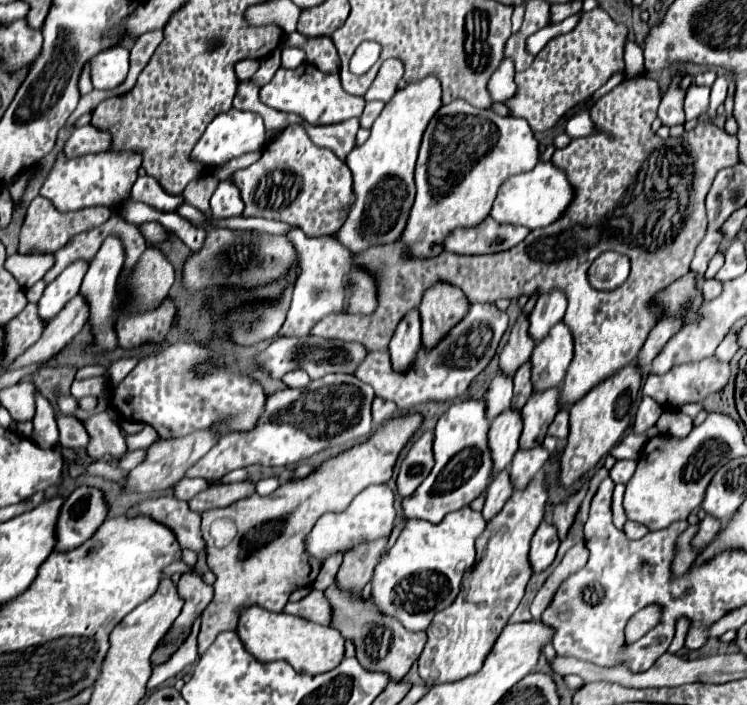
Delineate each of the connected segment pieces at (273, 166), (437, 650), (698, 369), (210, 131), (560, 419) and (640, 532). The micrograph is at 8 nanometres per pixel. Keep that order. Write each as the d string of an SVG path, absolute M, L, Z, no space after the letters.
M298 125L286 127L274 141L268 141L262 157L248 167L248 189L240 189L242 201L246 205L244 217L264 217L264 219L274 219L274 221L284 221L288 225L300 227L306 235L310 237L320 237L320 235L332 235L338 225L342 225L342 219L346 217L346 209L352 203L352 173L348 165L336 157L334 151L316 147L306 131Z
M534 479L534 481L530 481L530 485L524 491L514 491L510 501L504 505L504 511L500 511L500 515L494 517L488 523L486 531L478 537L478 563L464 575L458 599L444 611L440 611L428 627L428 641L418 659L418 671L426 685L433 686L460 681L460 679L480 671L480 667L484 665L484 659L492 651L496 639L500 637L502 629L506 627L509 618L524 597L526 581L532 575L532 569L528 563L530 539L542 521L544 503L546 503L546 483Z
M710 357L698 363L684 363L682 367L674 367L674 371L668 371L664 375L648 375L642 393L656 399L664 409L676 409L678 405L684 403L704 401L706 395L722 389L728 383L728 375L730 375L728 363L718 363L714 357Z
M230 109L228 113L220 113L220 115L216 115L212 119L212 123L206 127L204 135L194 145L192 155L190 155L190 161L200 163L206 173L214 173L222 165L226 165L230 159L240 157L240 155L244 155L248 151L262 149L262 145L266 141L264 133L266 133L266 129L264 129L264 123L262 123L262 119L258 115L248 113L248 111Z
M568 409L558 411L558 415L554 417L554 423L548 427L548 435L556 437L560 441L564 441L568 437Z
M626 521L624 525L624 533L630 537L630 539L640 539L648 533L648 527L642 525L642 523L634 523L634 521Z

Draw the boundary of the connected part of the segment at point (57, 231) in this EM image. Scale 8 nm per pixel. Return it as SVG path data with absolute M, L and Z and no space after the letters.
M36 197L26 213L22 231L20 231L20 253L32 253L32 251L40 251L40 253L52 253L60 247L64 247L76 233L82 233L86 229L94 229L98 225L102 225L106 221L106 217L110 217L112 213L106 207L86 207L86 209L78 209L78 211L68 211L68 213L60 213L56 207L52 207L52 203L46 197Z

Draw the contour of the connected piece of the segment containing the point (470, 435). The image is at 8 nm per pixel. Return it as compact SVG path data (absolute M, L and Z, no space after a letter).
M484 401L454 403L434 429L434 457L436 465L414 495L402 499L402 511L408 519L418 517L440 523L450 511L458 511L472 503L490 483L490 449L486 447L486 431L490 423L484 415Z

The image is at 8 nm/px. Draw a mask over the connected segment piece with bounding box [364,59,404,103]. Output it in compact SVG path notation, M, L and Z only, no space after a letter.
M386 59L374 79L374 83L364 95L366 102L382 100L387 103L398 89L398 81L404 75L404 65L400 59Z

